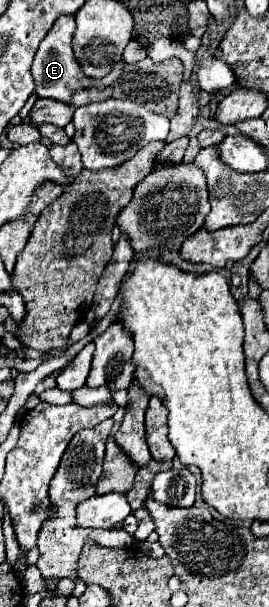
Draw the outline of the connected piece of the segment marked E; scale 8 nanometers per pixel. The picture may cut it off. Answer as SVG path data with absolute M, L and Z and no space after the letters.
M60 17L58 23L54 23L54 27L50 29L50 33L46 35L46 39L40 43L34 63L32 63L32 77L34 77L34 85L36 85L36 95L38 97L46 97L46 99L54 99L54 101L62 101L62 103L72 103L72 95L78 89L104 89L118 79L122 73L122 67L125 62L119 61L113 71L104 79L92 79L86 77L84 71L78 67L78 61L72 53L72 35L74 35L76 23L74 17Z

